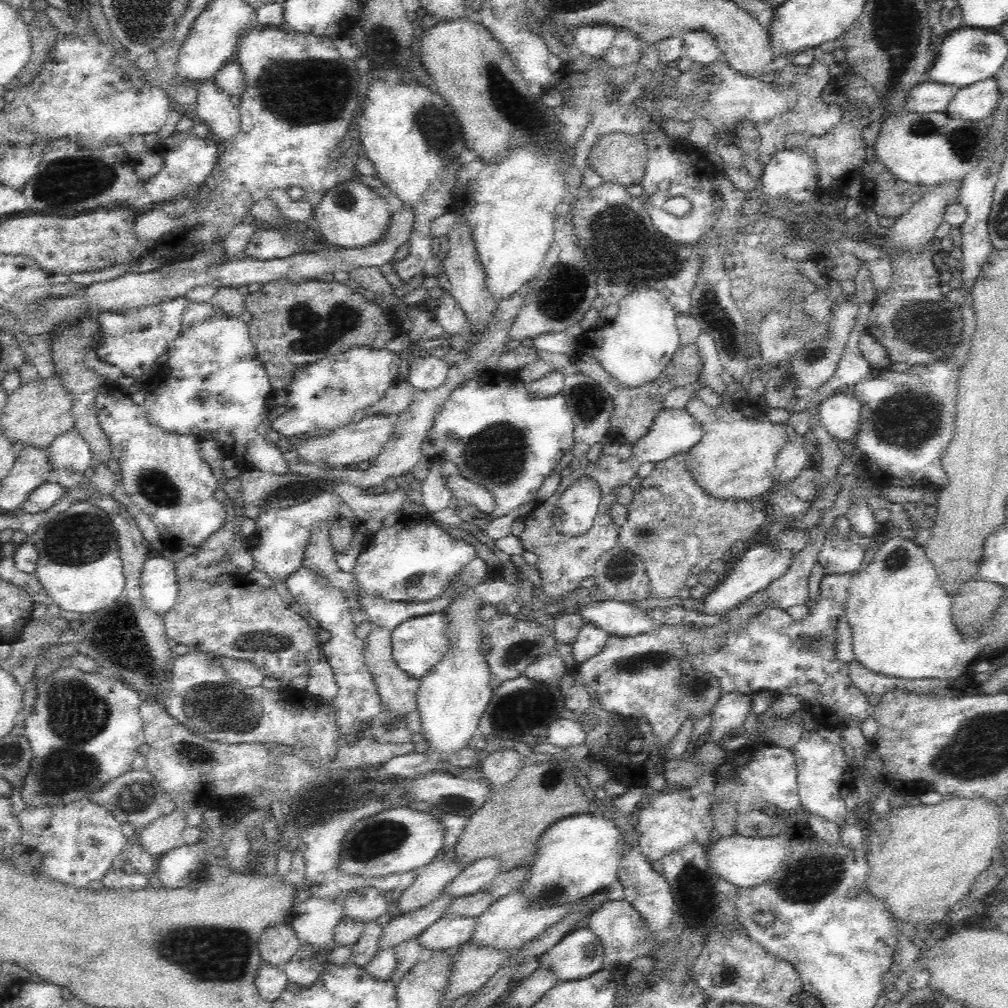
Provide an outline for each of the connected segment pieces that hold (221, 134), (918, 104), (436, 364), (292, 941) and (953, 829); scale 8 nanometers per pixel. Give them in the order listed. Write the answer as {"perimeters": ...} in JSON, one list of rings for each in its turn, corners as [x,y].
{"perimeters":[[[[211,81],[197,90],[197,120],[208,124],[221,143],[229,141],[240,130],[241,116],[230,99]]],[[[926,81],[916,84],[914,88],[908,92],[904,111],[912,111],[915,113],[925,112],[942,112],[944,113],[948,104],[954,97],[956,88],[950,85],[941,85],[934,81]]],[[[430,352],[420,357],[409,357],[409,377],[407,381],[418,390],[430,390],[440,386],[449,369],[442,355],[434,356]]],[[[285,921],[266,928],[260,935],[258,947],[264,964],[282,966],[298,956],[302,945],[292,926]]],[[[952,795],[950,799],[942,799],[942,801],[933,805],[920,803],[918,806],[906,806],[905,804],[900,803],[898,807],[892,808],[887,815],[879,818],[876,823],[866,831],[868,861],[866,889],[868,889],[868,893],[872,894],[873,897],[886,902],[886,909],[892,914],[893,920],[896,920],[902,925],[912,924],[914,927],[919,924],[924,924],[928,934],[938,926],[944,927],[944,918],[950,914],[952,906],[960,902],[962,898],[966,897],[966,894],[969,894],[969,890],[972,888],[976,876],[981,872],[984,872],[984,870],[990,866],[993,856],[997,855],[1001,848],[1001,845],[999,844],[999,836],[1000,813],[998,813],[998,808],[985,798],[966,798]]]]}

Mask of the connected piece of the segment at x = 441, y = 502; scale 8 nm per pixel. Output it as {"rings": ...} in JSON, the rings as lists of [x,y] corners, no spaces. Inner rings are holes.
{"rings":[[[432,465],[430,473],[421,482],[423,507],[430,514],[449,508],[453,494],[450,492],[450,488],[446,486],[446,480],[447,476],[441,474],[441,468],[438,465]]]}

